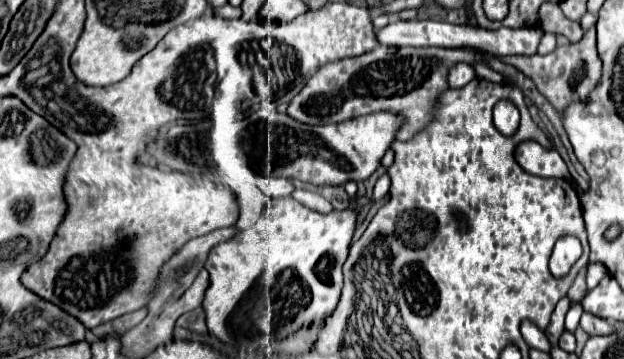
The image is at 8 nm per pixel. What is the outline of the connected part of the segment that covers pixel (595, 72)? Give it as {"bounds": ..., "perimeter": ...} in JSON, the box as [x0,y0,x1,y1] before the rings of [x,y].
{"bounds":[500,26,602,113],"perimeter":[[[595,26],[590,27],[578,43],[556,47],[548,55],[530,55],[530,57],[516,55],[516,57],[500,57],[500,61],[506,65],[514,65],[524,75],[528,75],[536,83],[538,91],[554,105],[558,113],[564,113],[566,107],[572,103],[586,103],[588,95],[596,89],[596,83],[600,83],[600,71],[602,71],[600,57],[596,51]]]}

